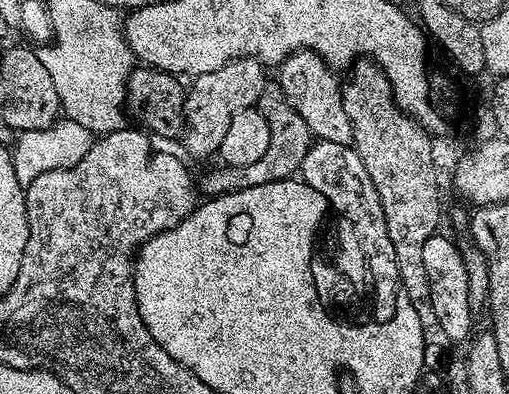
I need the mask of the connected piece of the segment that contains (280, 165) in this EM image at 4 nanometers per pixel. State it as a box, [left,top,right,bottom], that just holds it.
[196,82,312,198]

